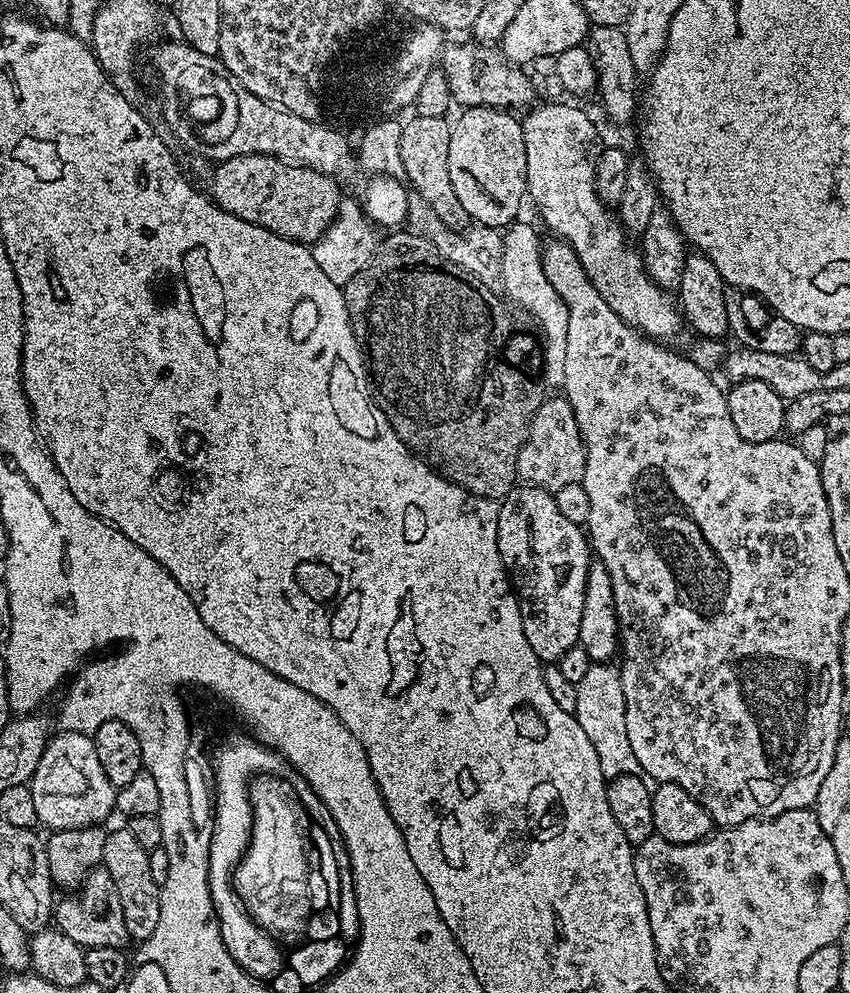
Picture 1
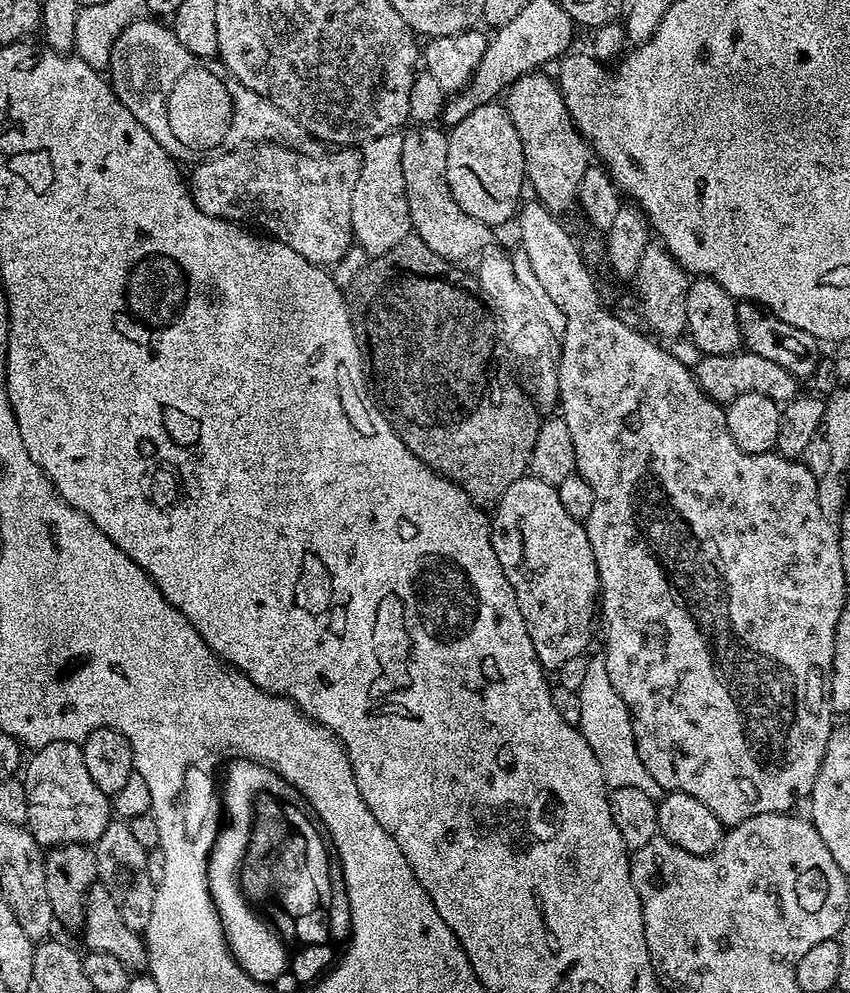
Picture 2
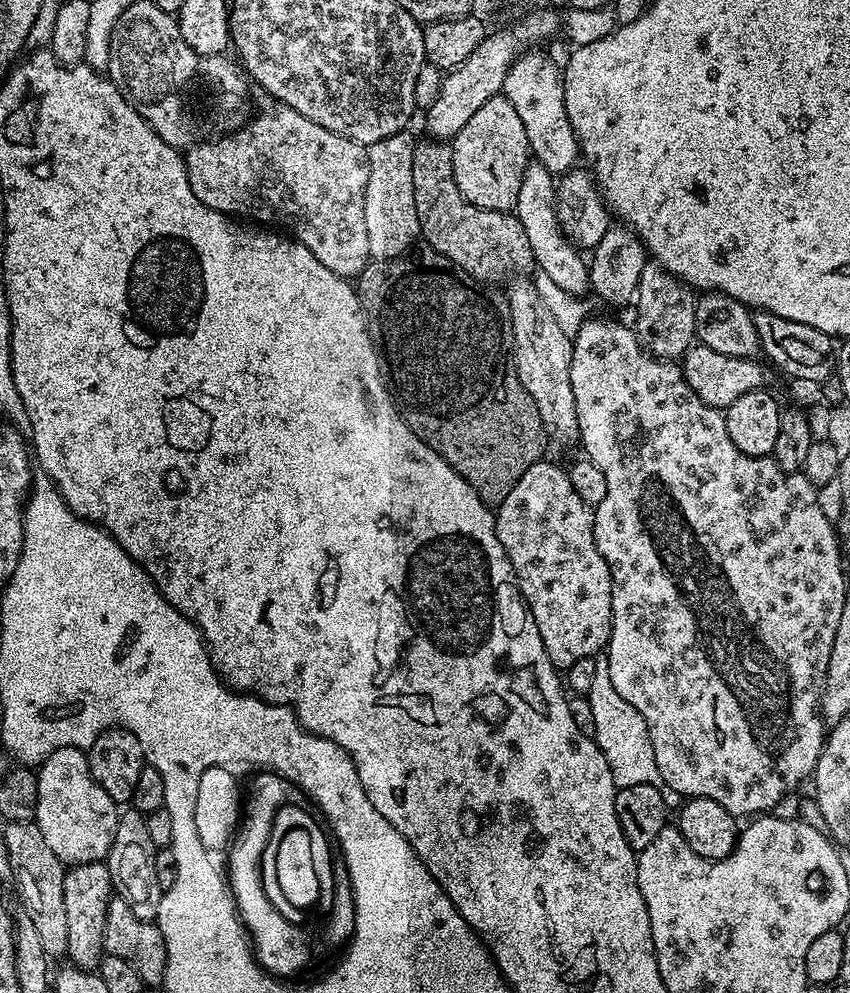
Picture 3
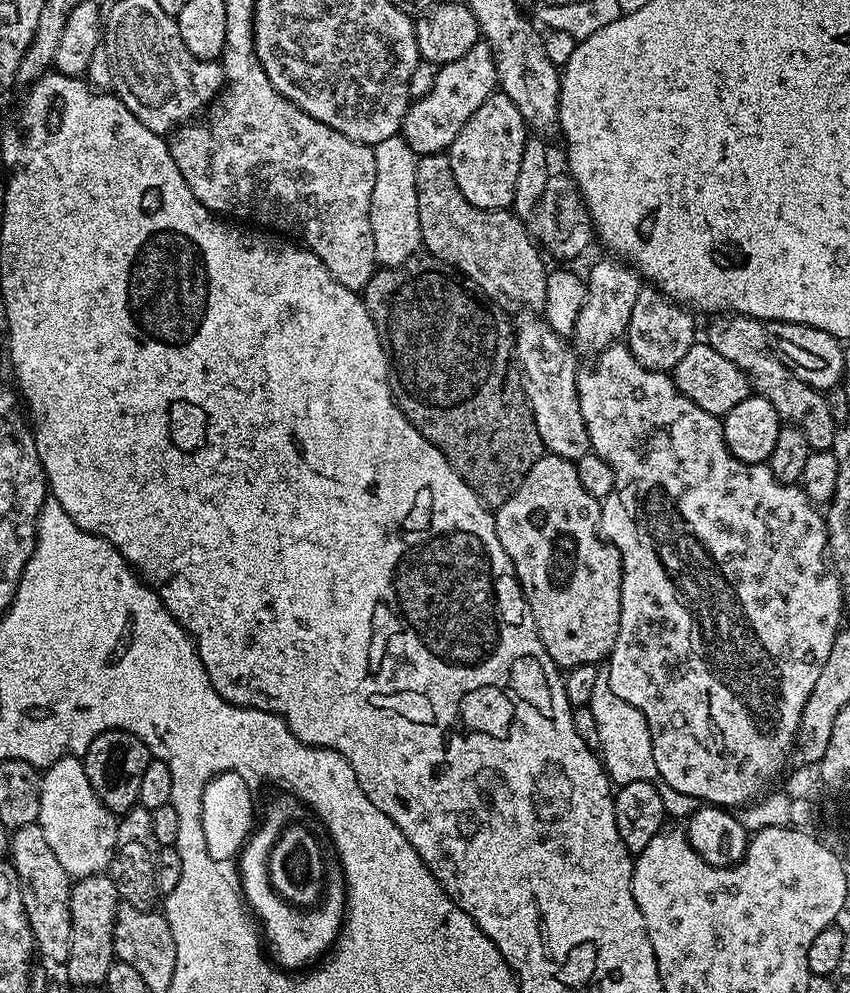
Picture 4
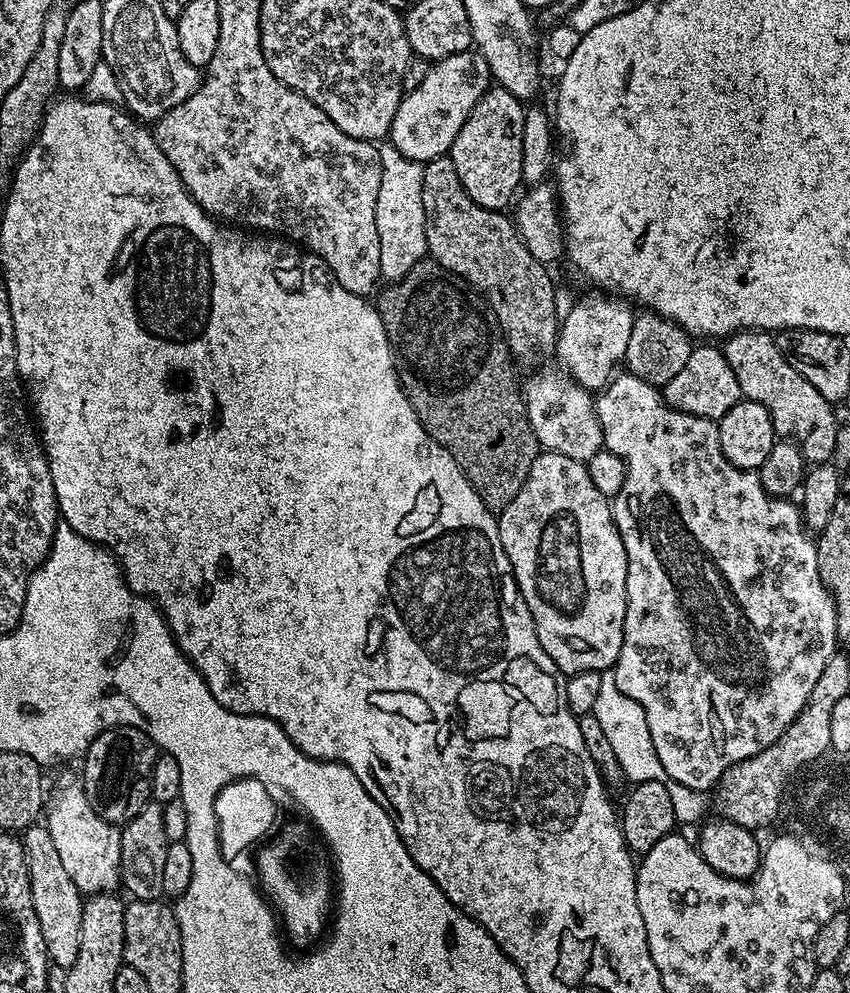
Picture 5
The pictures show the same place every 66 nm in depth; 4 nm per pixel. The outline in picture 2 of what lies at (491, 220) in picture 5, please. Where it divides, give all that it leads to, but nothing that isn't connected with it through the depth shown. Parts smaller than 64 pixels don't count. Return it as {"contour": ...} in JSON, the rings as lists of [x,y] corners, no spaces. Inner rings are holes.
{"contour":[[[412,126],[404,132],[404,141],[402,142],[402,172],[406,182],[406,198],[408,199],[408,209],[412,219],[412,227],[415,235],[430,246],[440,256],[446,257],[453,262],[464,262],[468,255],[479,253],[482,247],[480,240],[480,231],[482,225],[479,220],[475,220],[452,196],[448,189],[448,132],[440,126]]]}

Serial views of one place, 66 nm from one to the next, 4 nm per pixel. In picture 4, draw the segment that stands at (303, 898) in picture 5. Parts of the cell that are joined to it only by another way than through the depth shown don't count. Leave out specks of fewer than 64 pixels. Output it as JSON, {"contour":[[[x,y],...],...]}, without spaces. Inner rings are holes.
{"contour":[[[284,790],[279,794],[281,796],[274,797],[265,806],[264,817],[262,815],[259,817],[252,835],[245,841],[238,855],[238,863],[240,862],[238,887],[244,893],[244,903],[248,905],[253,917],[258,921],[262,940],[272,963],[281,970],[304,970],[315,965],[321,959],[319,956],[324,951],[327,953],[339,940],[348,903],[348,884],[344,881],[344,869],[340,866],[339,856],[332,854],[326,860],[324,886],[315,906],[301,910],[276,893],[268,877],[268,851],[286,822],[295,821],[296,812],[305,811],[306,808],[304,801],[293,796],[291,792]]]}

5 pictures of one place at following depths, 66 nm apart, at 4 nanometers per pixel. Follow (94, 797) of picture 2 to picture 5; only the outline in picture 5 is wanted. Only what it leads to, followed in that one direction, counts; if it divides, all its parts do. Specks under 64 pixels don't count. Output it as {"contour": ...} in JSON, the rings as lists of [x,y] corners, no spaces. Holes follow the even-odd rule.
{"contour":[[[79,779],[66,781],[57,790],[56,796],[52,809],[51,804],[47,809],[46,826],[50,830],[50,838],[54,838],[54,846],[66,874],[74,878],[74,886],[78,886],[81,894],[99,894],[119,889],[120,828],[103,820],[94,806],[90,806]]]}

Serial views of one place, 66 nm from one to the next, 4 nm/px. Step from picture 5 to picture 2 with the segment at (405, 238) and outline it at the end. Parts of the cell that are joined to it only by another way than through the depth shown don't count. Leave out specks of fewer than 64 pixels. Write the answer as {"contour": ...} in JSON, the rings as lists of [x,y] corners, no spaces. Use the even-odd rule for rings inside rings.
{"contour":[[[397,130],[363,141],[362,144],[360,173],[352,199],[352,231],[359,247],[369,257],[386,254],[386,250],[398,246],[398,242],[413,231],[402,172],[403,141],[404,132]]]}

